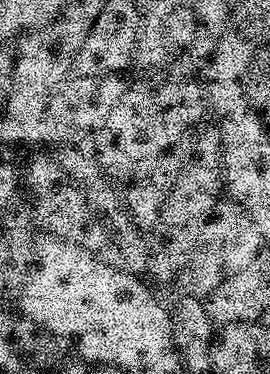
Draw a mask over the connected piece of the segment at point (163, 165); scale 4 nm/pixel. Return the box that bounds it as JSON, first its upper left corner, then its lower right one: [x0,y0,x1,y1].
[94,81,206,230]

